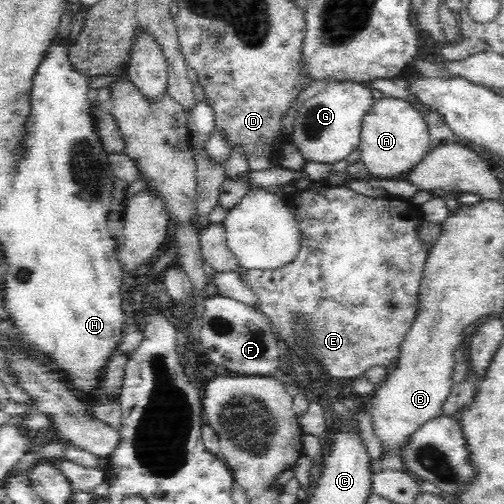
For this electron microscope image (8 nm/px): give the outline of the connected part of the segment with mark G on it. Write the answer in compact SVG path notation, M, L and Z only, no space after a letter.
M354 81L336 82L326 91L302 102L293 122L292 144L307 162L331 164L359 149L364 117L375 98L372 89Z

